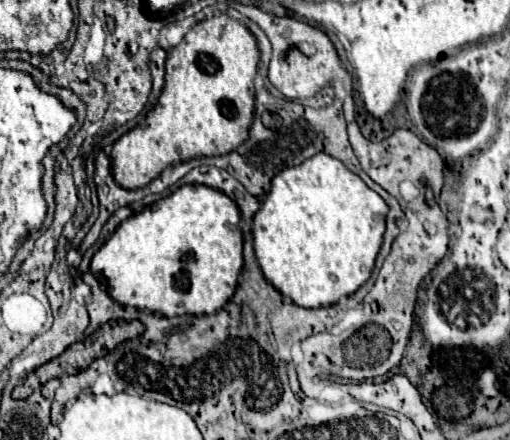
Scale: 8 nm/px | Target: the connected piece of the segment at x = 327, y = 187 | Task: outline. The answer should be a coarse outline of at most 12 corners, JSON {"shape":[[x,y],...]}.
{"shape":[[325,152],[253,218],[265,278],[333,306],[375,266],[389,206]]}

